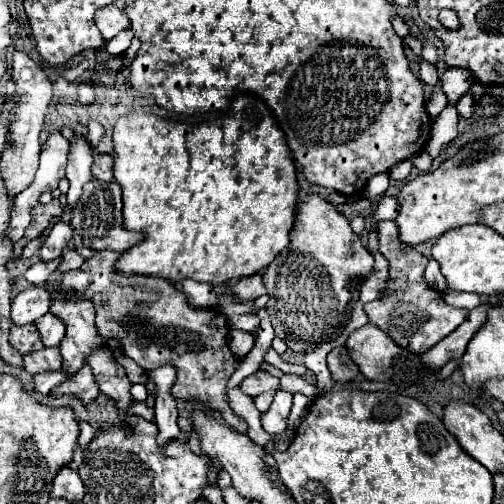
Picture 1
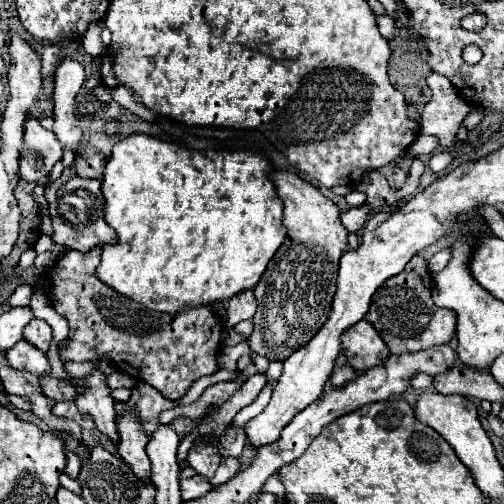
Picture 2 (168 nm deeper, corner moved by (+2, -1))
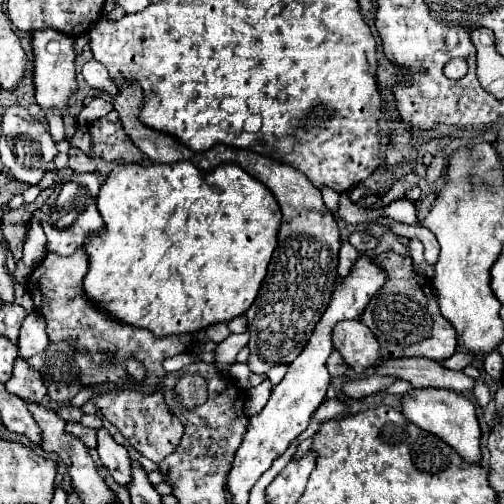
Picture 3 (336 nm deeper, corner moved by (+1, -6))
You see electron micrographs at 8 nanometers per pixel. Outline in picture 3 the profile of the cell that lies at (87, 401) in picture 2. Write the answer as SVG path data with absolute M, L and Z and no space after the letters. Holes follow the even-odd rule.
M99 428L97 430L97 452L99 452L99 458L101 462L109 468L111 476L127 486L129 484L129 468L131 468L131 458L127 454L127 450L117 444L113 440L113 436L105 430L105 428Z

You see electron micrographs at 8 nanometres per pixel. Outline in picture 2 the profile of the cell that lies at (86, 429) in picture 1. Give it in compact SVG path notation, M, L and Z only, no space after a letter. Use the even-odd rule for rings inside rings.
M68 451L66 455L68 455L68 463L66 463L64 473L66 473L68 477L76 479L76 477L78 477L78 473L80 473L80 457L78 457L76 453L72 453L72 451Z

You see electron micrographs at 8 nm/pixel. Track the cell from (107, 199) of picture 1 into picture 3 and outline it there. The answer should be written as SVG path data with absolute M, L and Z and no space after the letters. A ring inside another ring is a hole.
M95 172L93 174L73 174L73 176L69 176L67 182L57 184L53 194L47 198L47 202L41 208L43 210L41 226L47 234L47 250L55 252L59 256L71 256L79 246L85 244L85 240L89 236L101 234L105 230L105 224L103 224L101 214L97 210L97 194L99 194L99 188L101 188L99 176ZM67 182L73 182L77 186L77 196L69 202L63 202L61 192L63 192L63 186Z

